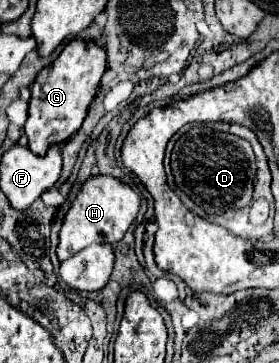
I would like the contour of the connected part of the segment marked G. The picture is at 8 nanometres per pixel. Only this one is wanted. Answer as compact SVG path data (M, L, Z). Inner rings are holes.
M75 38L61 50L61 54L51 66L43 68L37 74L35 82L31 84L33 94L29 100L29 118L23 126L23 132L29 138L29 148L33 154L43 156L47 146L69 140L71 134L75 134L81 128L87 116L87 108L99 90L99 82L105 70L107 70L105 50L97 46L93 40Z

